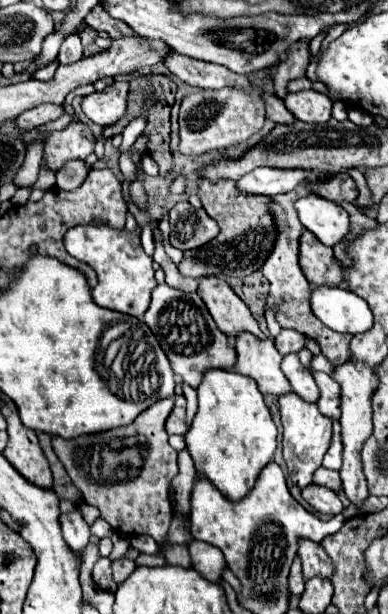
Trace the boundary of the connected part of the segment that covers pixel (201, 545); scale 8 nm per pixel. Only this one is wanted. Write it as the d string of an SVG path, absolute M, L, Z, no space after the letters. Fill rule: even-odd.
M192 540L190 542L190 556L192 556L192 566L202 576L208 576L212 582L218 582L218 584L222 582L222 572L228 568L228 564L226 564L220 548L216 548L208 542Z

